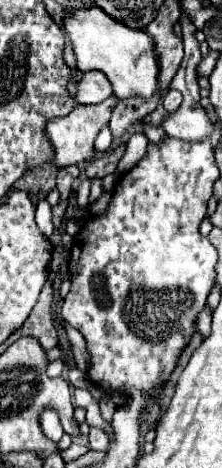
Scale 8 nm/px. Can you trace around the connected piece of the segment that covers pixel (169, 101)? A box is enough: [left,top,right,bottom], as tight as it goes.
[162,90,182,114]

